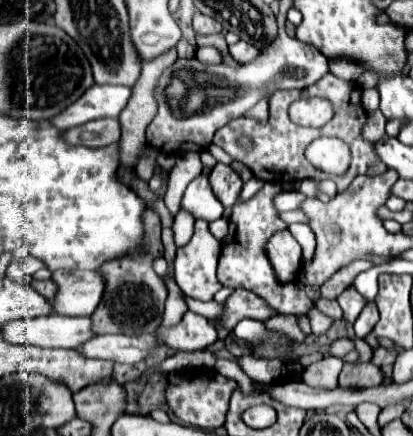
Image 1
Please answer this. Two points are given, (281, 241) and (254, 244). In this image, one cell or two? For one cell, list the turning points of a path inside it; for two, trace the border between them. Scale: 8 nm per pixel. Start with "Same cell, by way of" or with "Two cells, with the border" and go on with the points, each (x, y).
Two cells, with the border (287, 229), (280, 230), (273, 236), (270, 236), (268, 243), (265, 245), (268, 262), (271, 262), (276, 278), (280, 281)

